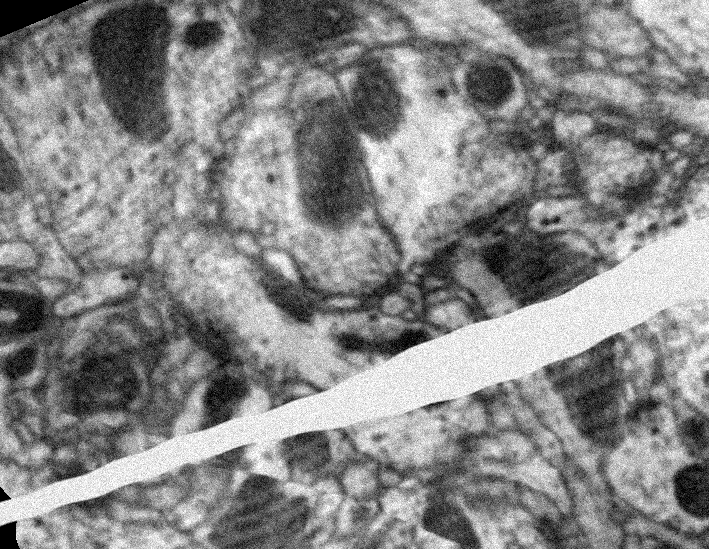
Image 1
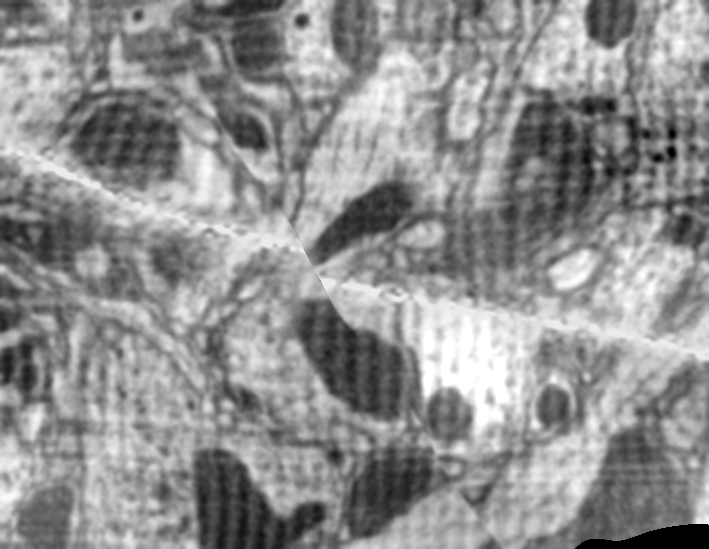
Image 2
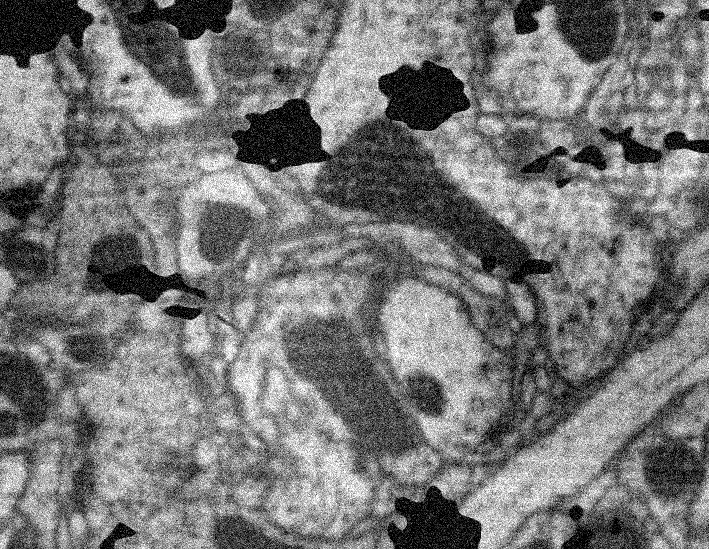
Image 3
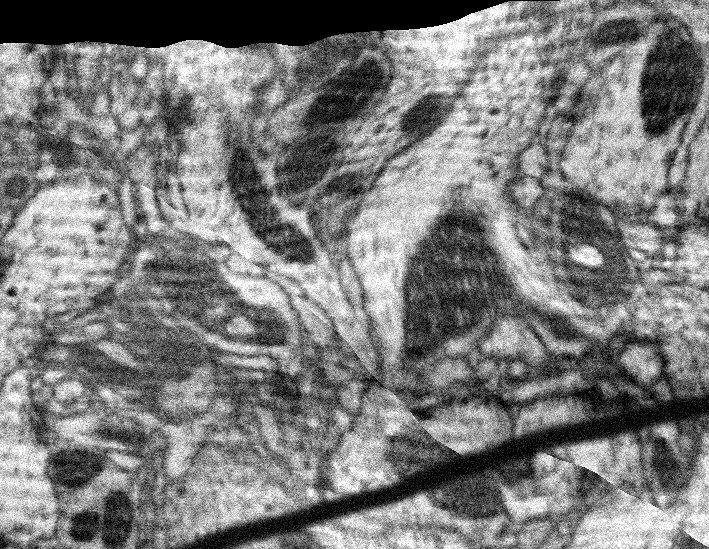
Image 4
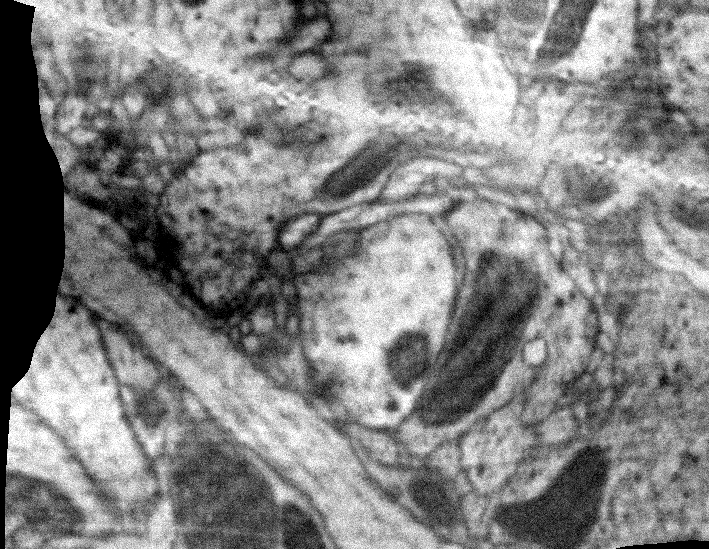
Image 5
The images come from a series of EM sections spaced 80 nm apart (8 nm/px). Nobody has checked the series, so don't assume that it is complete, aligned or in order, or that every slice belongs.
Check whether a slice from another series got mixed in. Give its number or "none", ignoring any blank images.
none

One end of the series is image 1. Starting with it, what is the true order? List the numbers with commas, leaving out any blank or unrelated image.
1, 2, 4, 5, 3

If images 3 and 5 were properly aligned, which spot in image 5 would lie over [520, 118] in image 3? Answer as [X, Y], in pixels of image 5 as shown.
[263, 61]

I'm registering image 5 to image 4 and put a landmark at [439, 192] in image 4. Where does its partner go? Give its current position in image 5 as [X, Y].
[427, 72]

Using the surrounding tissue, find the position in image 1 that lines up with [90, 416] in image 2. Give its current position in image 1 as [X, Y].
[63, 235]

